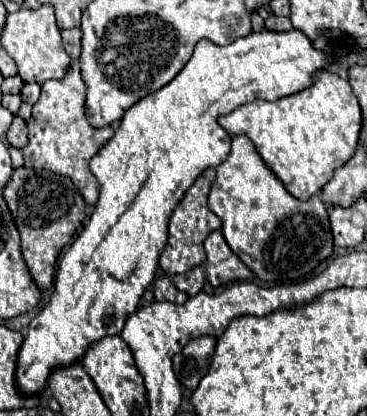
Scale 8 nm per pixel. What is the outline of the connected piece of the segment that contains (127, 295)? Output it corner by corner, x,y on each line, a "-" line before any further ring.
264,29
240,37
226,47
202,39
196,43
190,61
168,85
146,95
124,113
114,137
90,161
90,171
100,183
100,203
96,203
90,223
60,259
52,299
30,321
28,335
18,351
16,387
22,395
44,393
52,371
80,361
88,351
88,345
106,335
120,335
126,317
138,309
142,293
156,275
158,257
168,241
168,221
172,211
204,169
214,169
228,157
230,135
218,125
218,117
250,103
252,99
276,101
310,87
312,75
336,57
338,55
314,49
312,41
298,29
286,33

